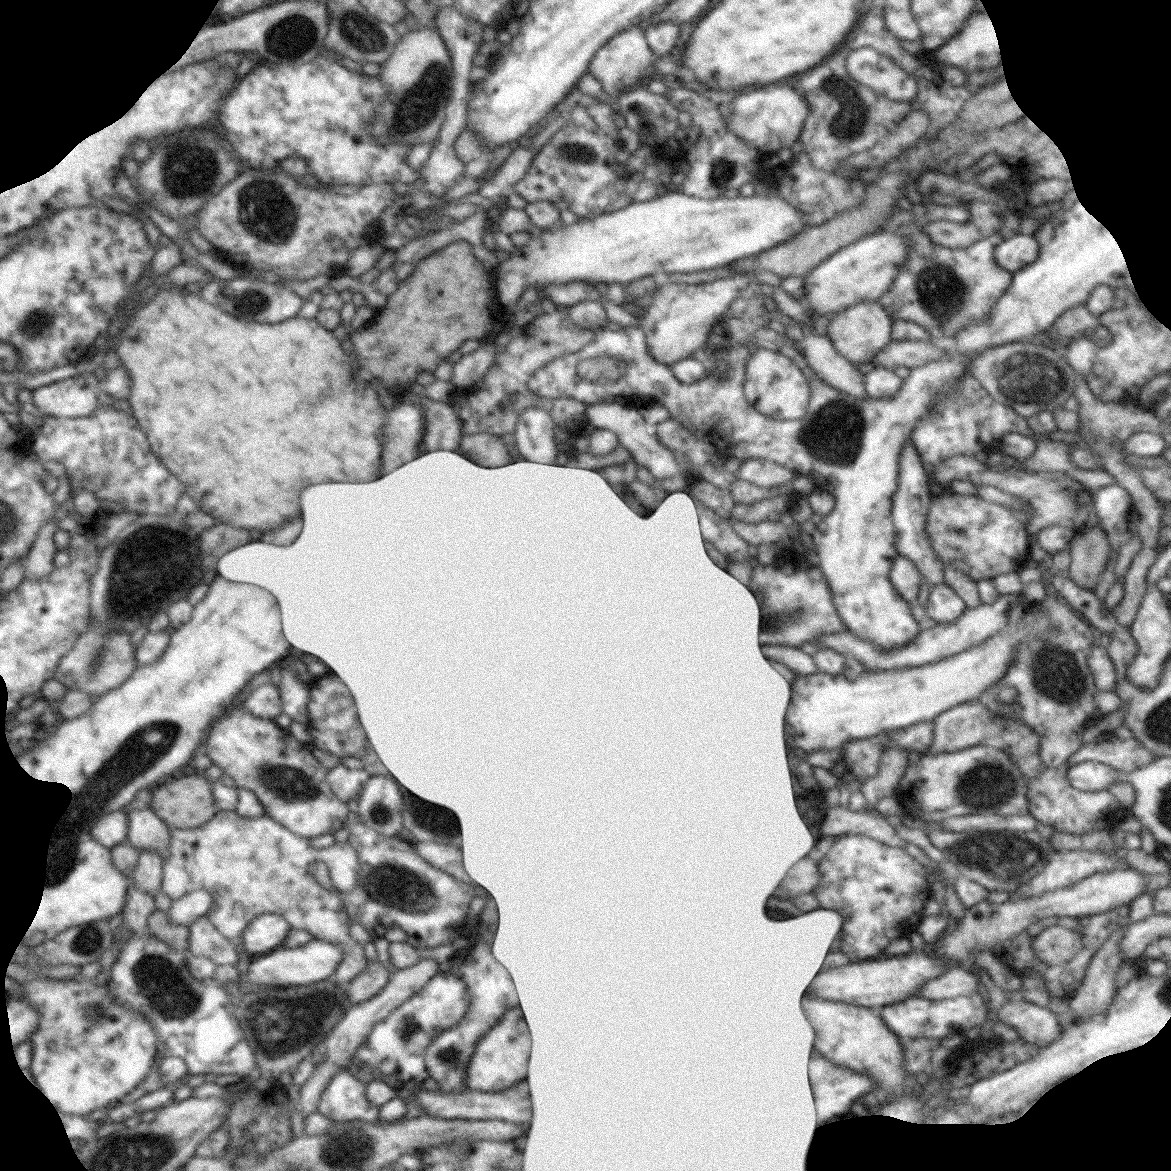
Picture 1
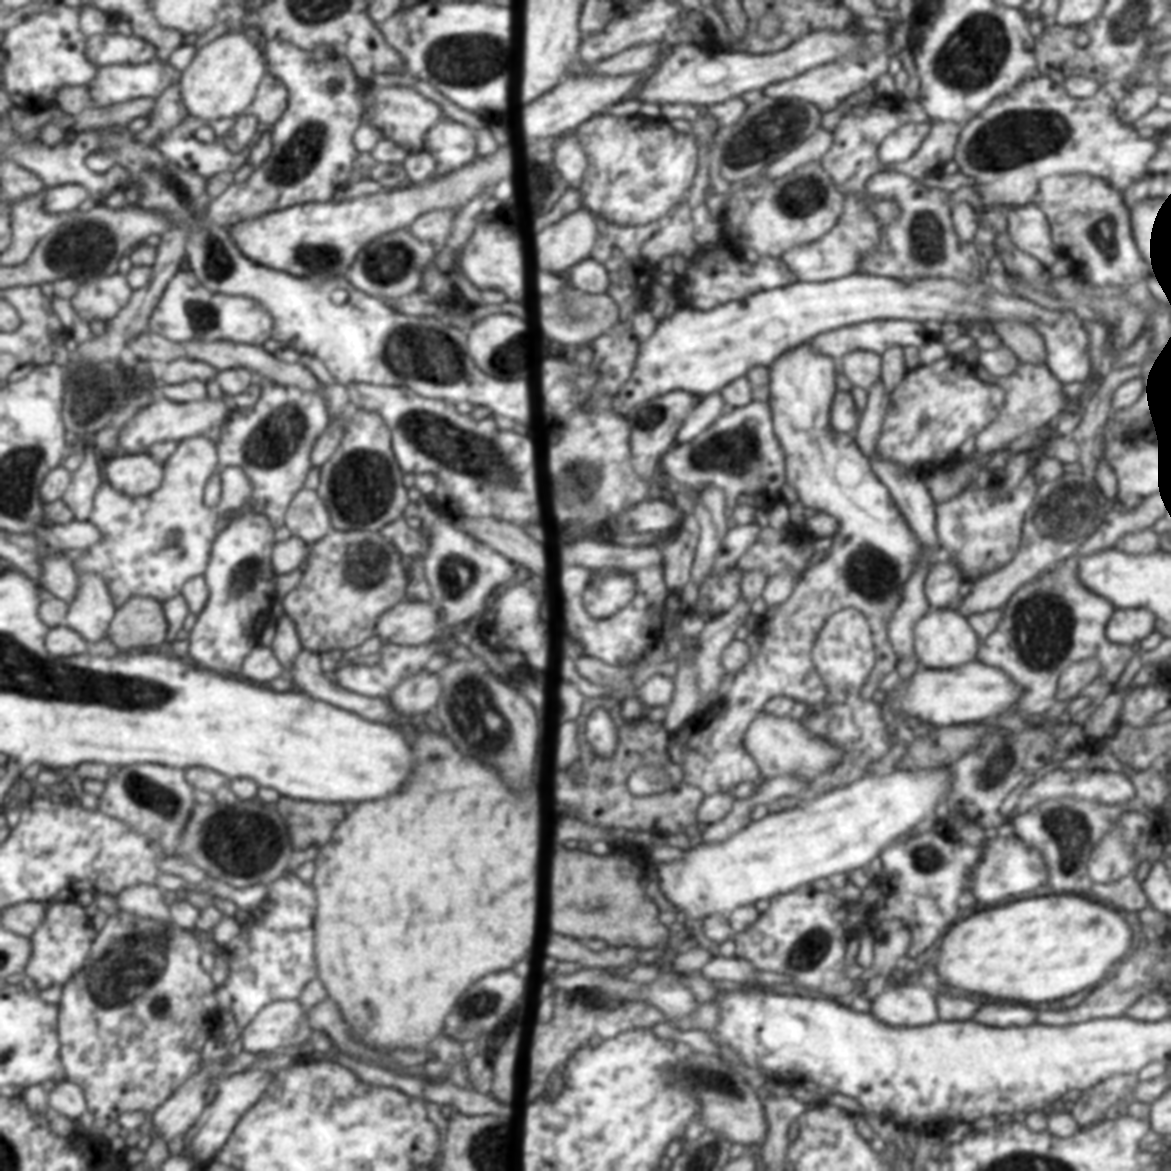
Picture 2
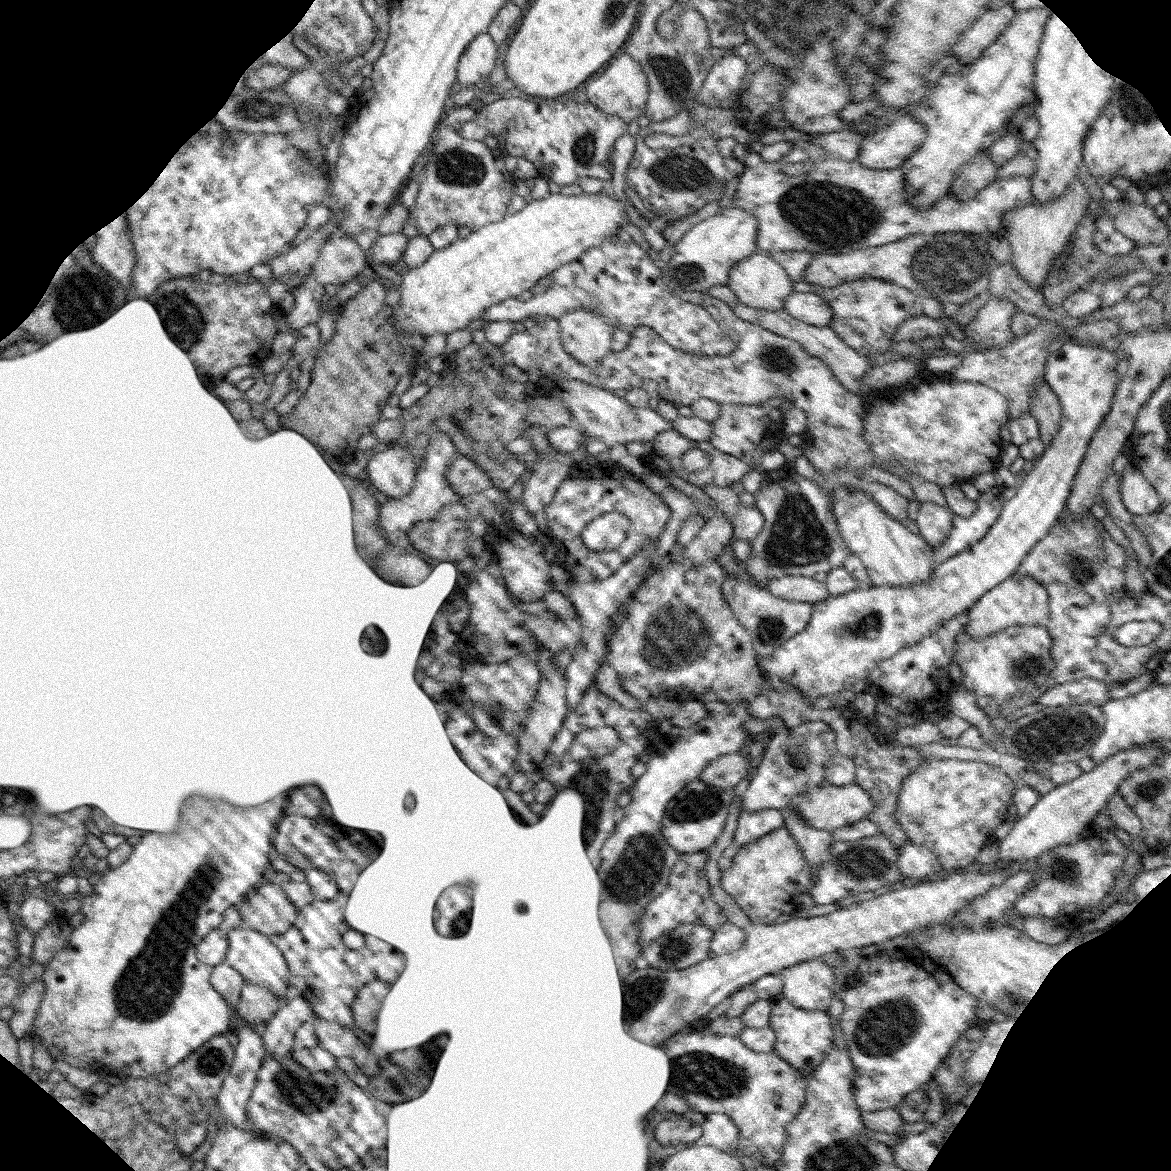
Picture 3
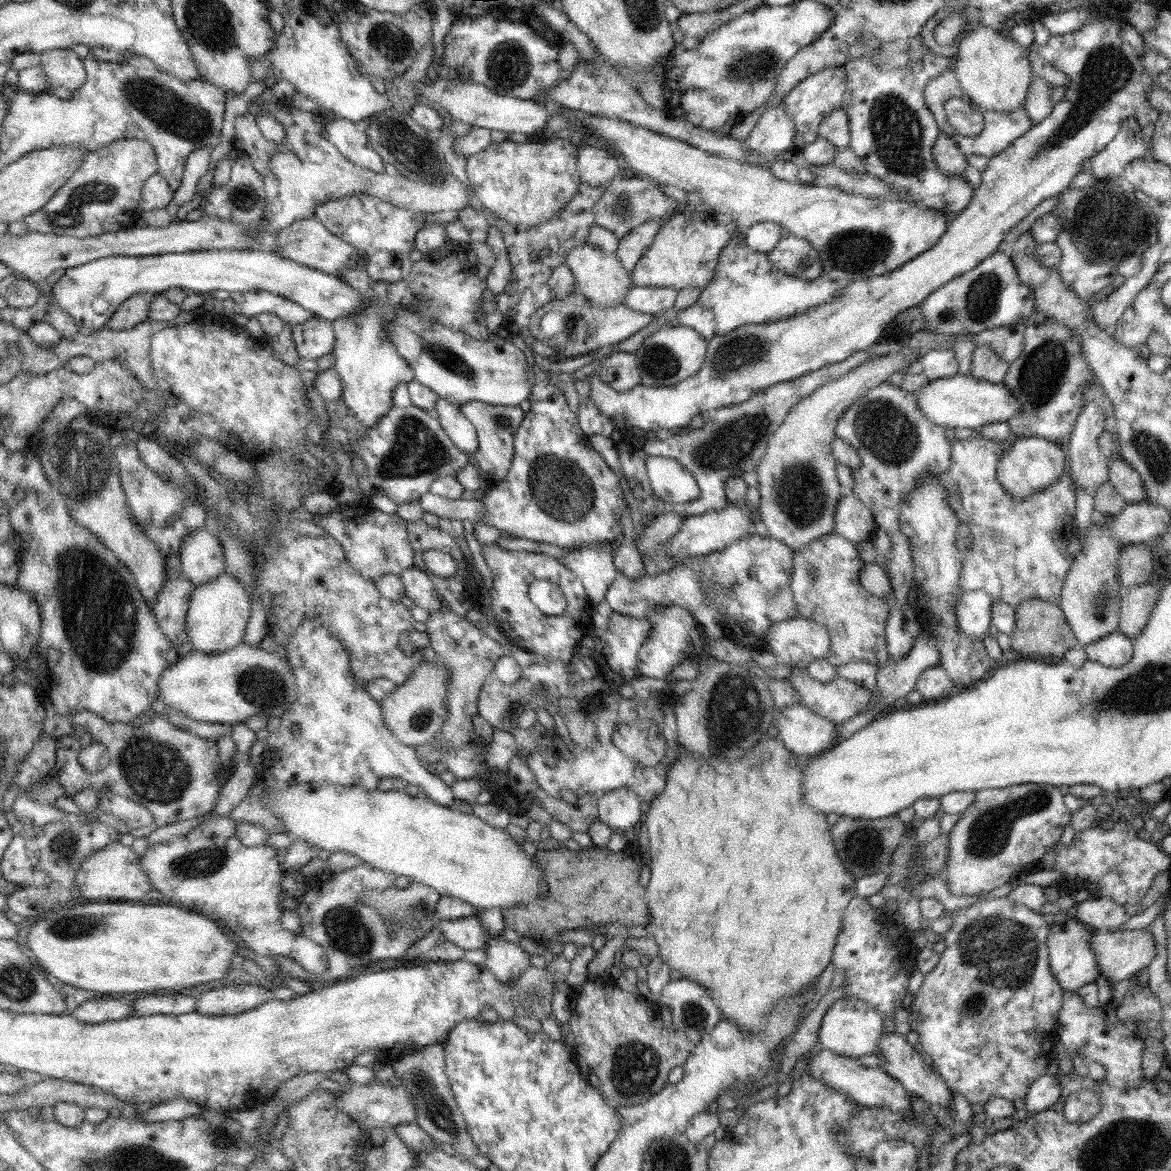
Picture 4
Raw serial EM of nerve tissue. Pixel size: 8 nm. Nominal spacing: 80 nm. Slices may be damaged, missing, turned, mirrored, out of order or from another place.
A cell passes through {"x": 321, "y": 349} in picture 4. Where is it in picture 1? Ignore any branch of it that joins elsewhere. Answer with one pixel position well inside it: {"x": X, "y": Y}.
{"x": 944, "y": 606}

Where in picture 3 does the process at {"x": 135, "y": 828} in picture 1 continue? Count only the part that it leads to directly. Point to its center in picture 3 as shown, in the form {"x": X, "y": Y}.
{"x": 259, "y": 960}

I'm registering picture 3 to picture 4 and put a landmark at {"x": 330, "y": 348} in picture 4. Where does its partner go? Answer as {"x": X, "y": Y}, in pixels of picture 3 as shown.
{"x": 922, "y": 539}

